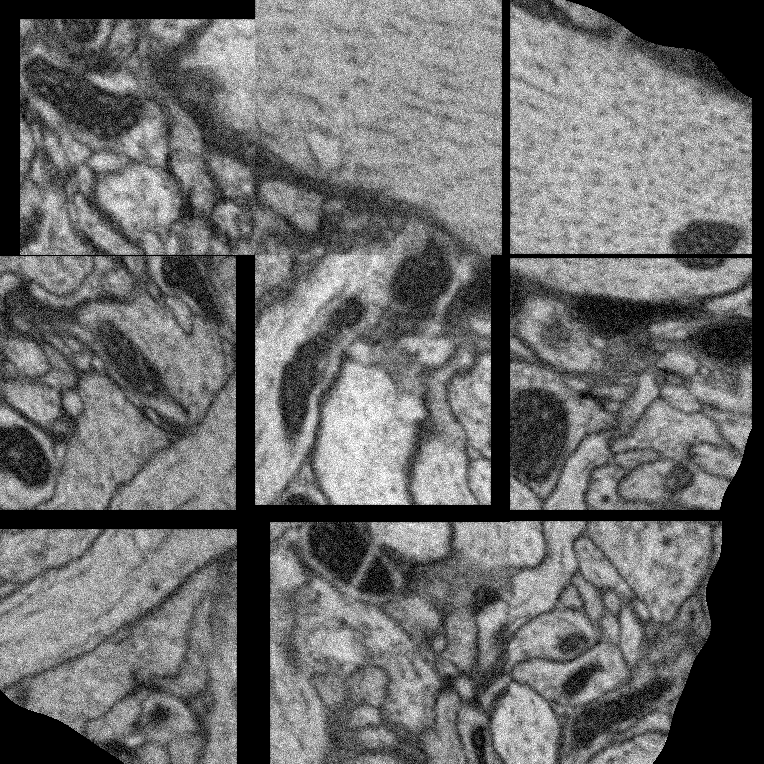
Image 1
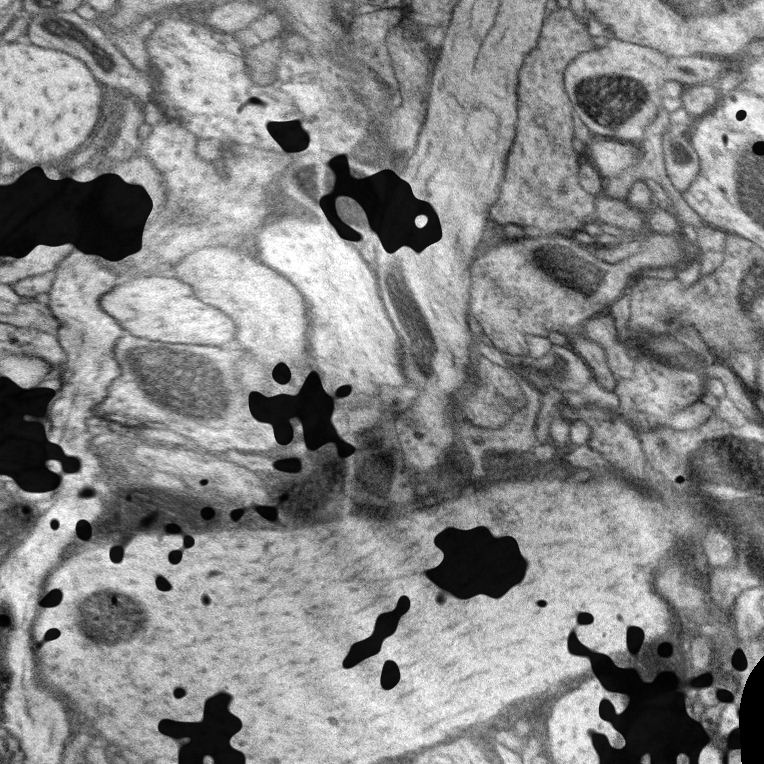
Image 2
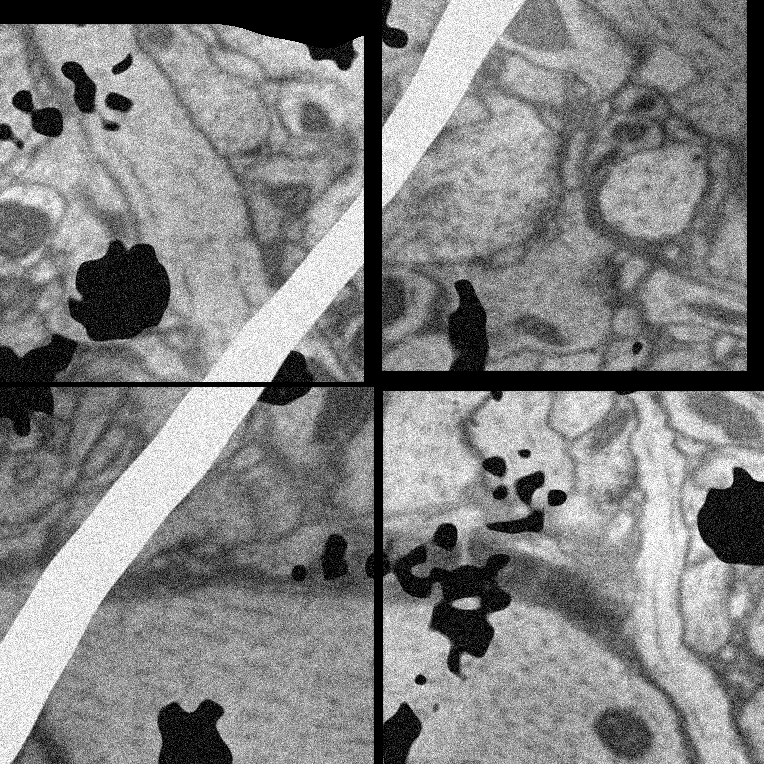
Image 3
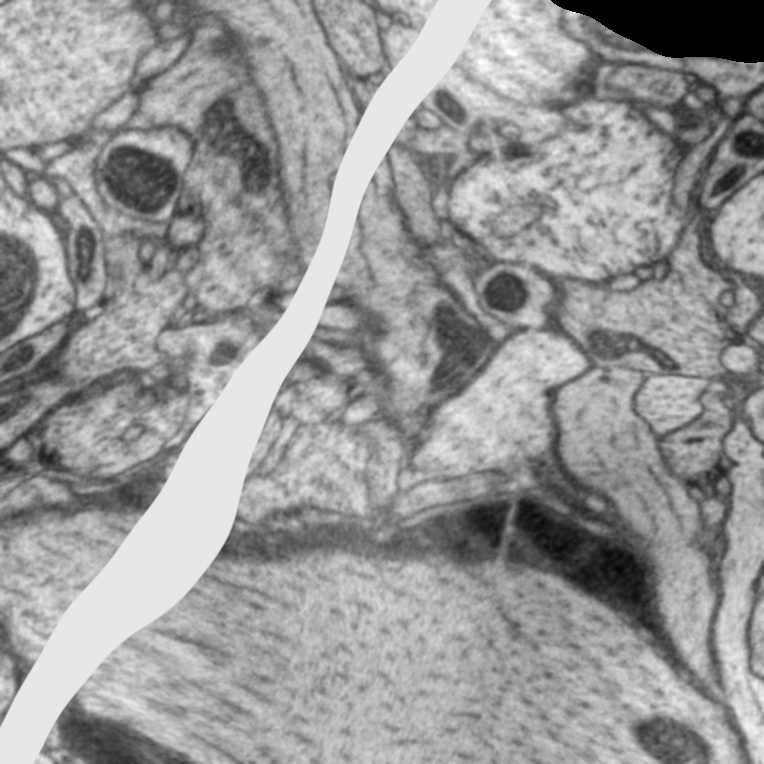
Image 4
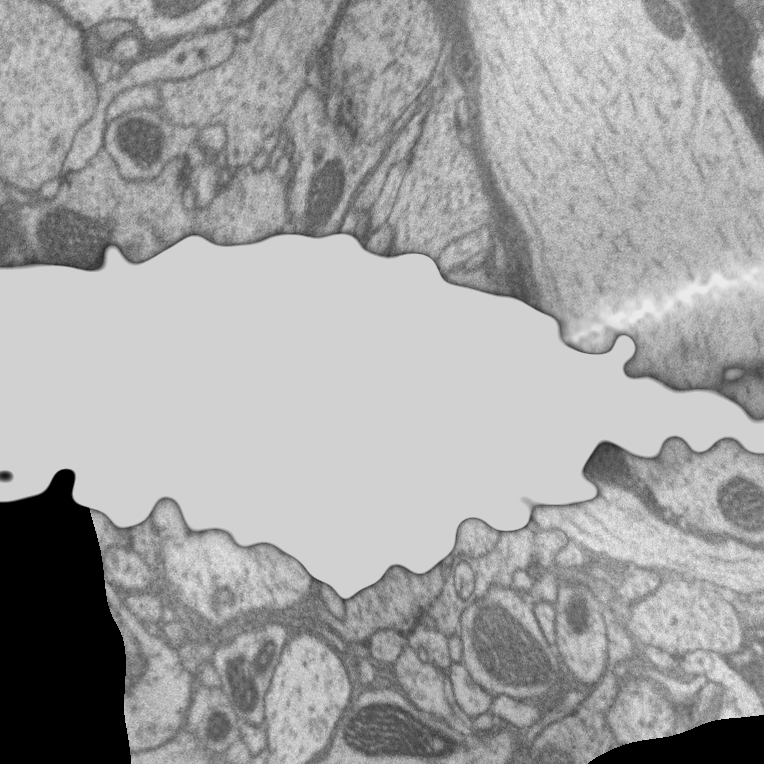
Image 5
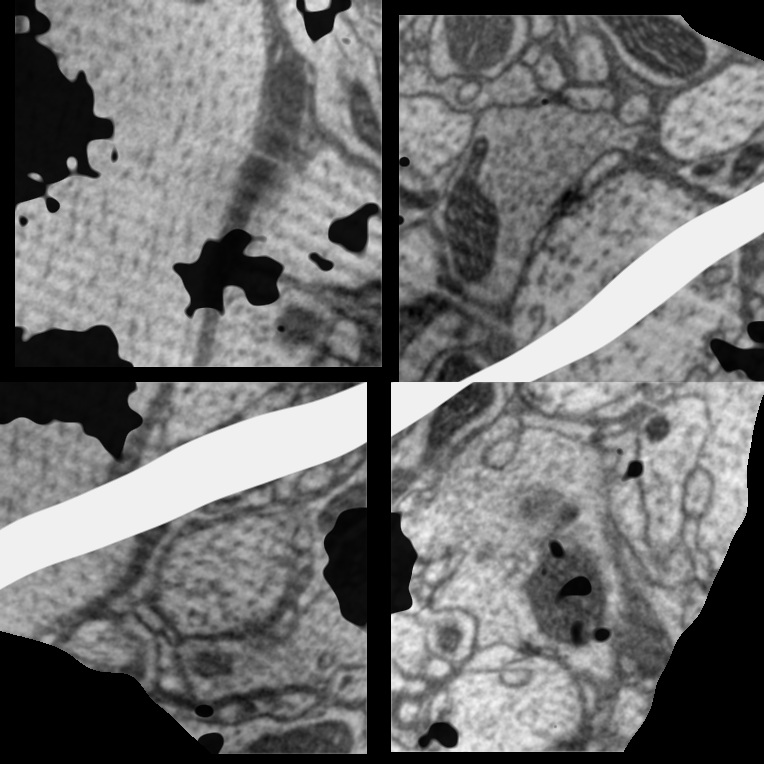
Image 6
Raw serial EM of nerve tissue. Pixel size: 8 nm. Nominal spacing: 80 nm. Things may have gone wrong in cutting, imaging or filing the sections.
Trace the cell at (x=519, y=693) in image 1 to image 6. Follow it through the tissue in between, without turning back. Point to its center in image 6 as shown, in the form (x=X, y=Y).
(x=722, y=112)

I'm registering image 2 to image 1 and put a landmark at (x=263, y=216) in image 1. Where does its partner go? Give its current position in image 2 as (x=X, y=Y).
(x=527, y=444)

